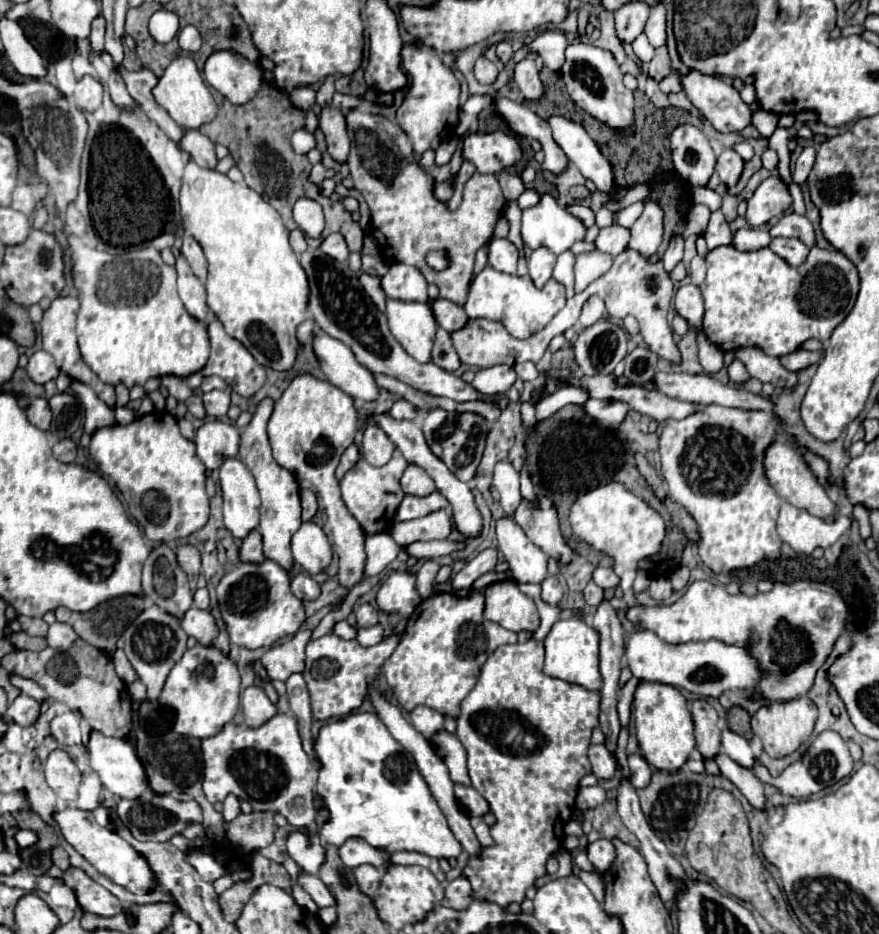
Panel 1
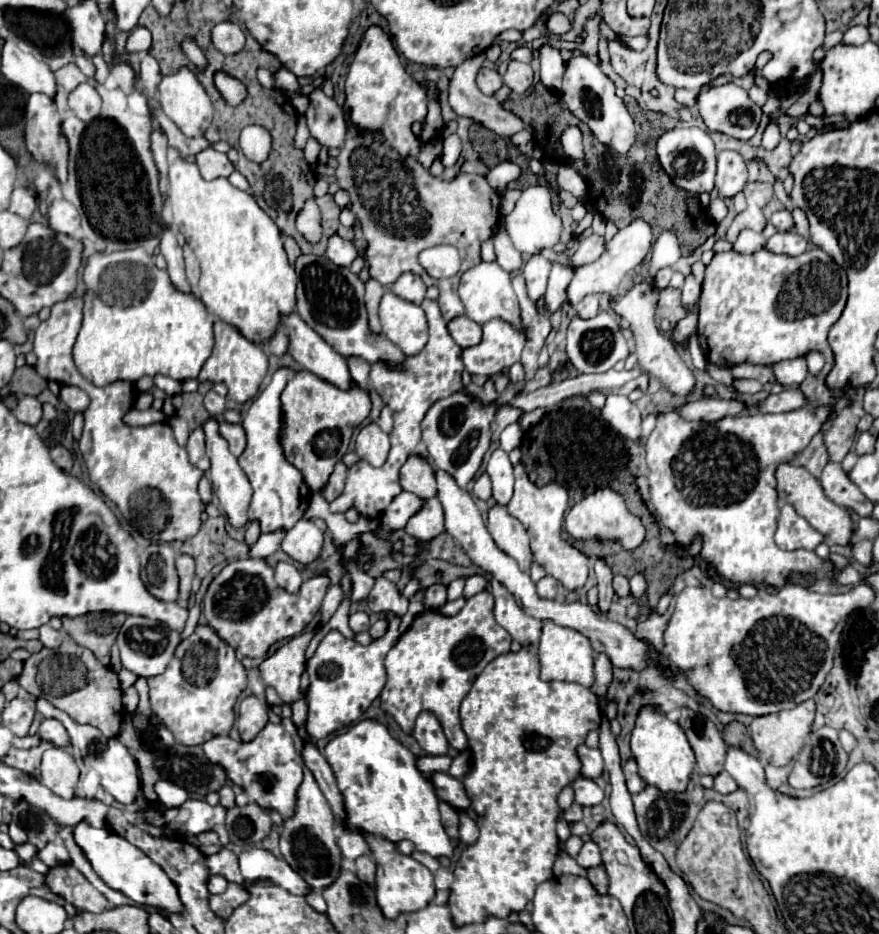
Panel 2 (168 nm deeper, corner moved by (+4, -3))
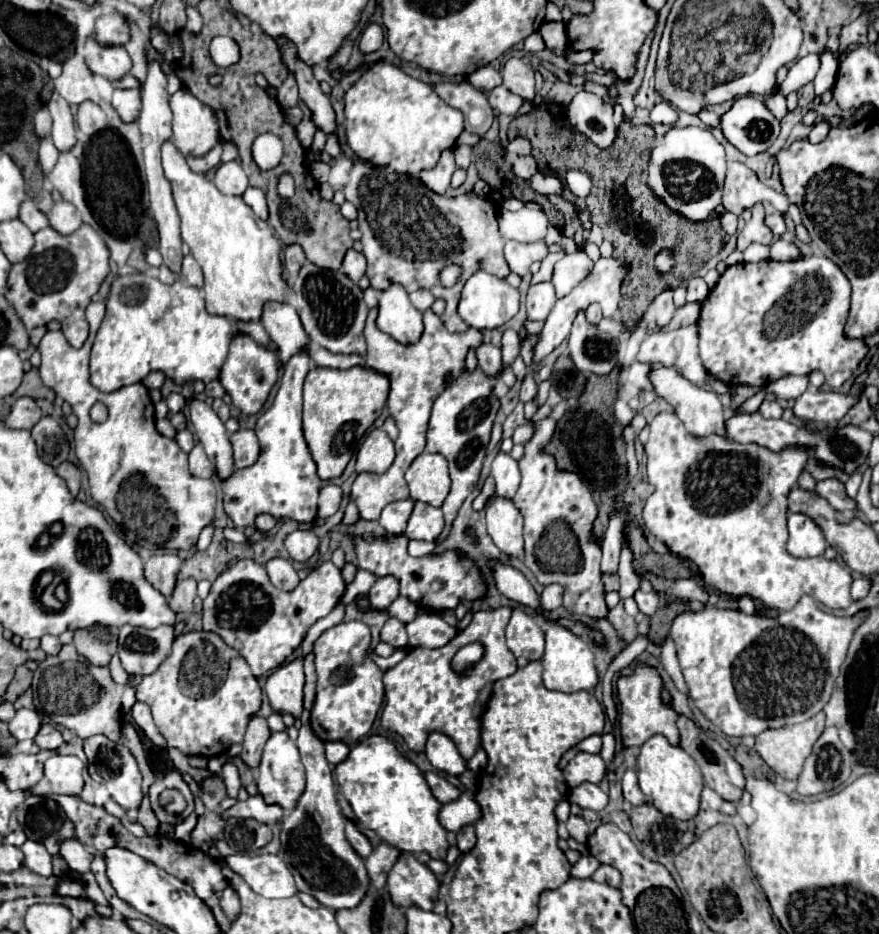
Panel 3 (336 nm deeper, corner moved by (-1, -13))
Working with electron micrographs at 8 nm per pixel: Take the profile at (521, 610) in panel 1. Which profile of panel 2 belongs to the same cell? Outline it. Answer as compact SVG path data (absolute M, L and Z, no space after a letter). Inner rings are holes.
M492 580L492 594L496 598L496 608L494 608L496 622L512 636L512 640L520 642L522 646L538 644L542 620L524 614L524 610L516 606L512 594L508 594L508 590L504 590L504 586L500 586L500 582L496 580Z

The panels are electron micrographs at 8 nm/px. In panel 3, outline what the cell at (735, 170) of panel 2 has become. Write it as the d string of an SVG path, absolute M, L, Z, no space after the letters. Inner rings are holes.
M729 162L727 178L723 186L723 206L727 212L741 214L743 210L751 208L755 202L769 200L781 214L787 212L789 200L785 194L779 194L765 186L745 164Z

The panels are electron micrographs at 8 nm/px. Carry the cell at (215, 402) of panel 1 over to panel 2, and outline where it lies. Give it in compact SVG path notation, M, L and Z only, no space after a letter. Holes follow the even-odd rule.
M210 390L206 396L204 396L204 406L206 410L216 416L216 414L222 414L226 410L226 400L222 396L218 396L214 390Z

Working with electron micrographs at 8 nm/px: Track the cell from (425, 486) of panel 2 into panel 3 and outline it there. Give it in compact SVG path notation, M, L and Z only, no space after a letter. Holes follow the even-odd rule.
M419 454L405 472L405 480L411 500L421 500L431 506L441 506L451 488L447 460L441 454Z

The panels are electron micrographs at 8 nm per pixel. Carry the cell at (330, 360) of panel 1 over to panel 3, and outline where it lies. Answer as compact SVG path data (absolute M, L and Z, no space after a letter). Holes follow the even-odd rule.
M267 302L261 324L265 326L271 340L279 346L279 360L283 364L297 352L309 350L309 336L303 330L303 324L293 306Z

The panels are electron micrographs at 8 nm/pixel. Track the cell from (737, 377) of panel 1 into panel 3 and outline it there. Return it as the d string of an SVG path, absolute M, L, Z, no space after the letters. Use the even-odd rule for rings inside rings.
M763 400L759 412L765 416L765 418L781 418L781 412L783 408L777 404L777 402L769 402L769 400Z

